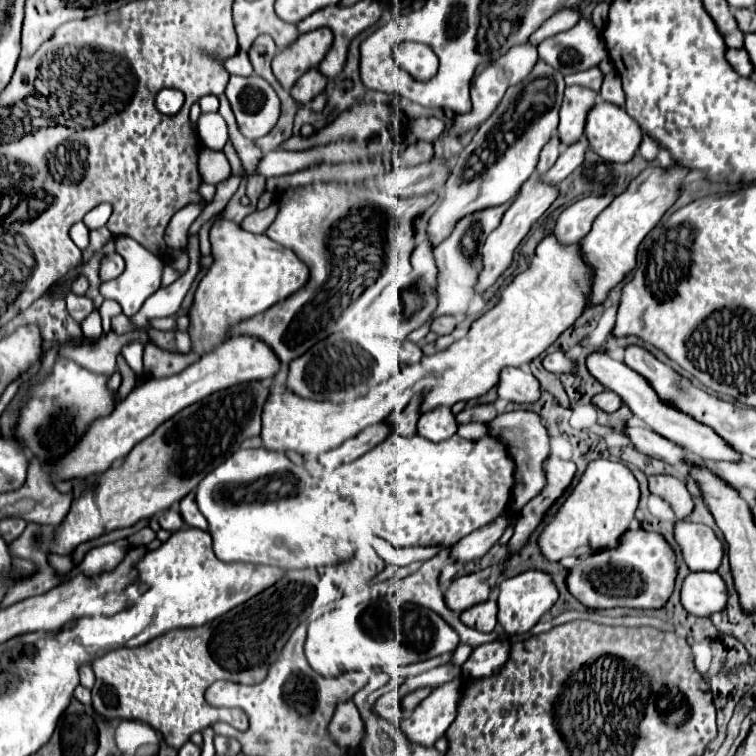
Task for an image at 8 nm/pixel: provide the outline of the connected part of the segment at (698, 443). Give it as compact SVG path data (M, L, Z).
M593 353L587 359L587 367L591 371L591 375L609 391L615 391L625 403L627 407L633 411L633 415L637 415L651 431L657 431L661 437L673 441L675 445L683 447L687 451L687 455L691 457L699 457L705 461L739 461L741 455L737 451L733 451L713 429L705 427L703 423L697 423L695 419L691 419L689 415L661 403L661 399L657 397L657 393L651 389L649 383L645 383L645 379L641 375L637 375L633 369L629 369L627 365L611 359L609 353Z

